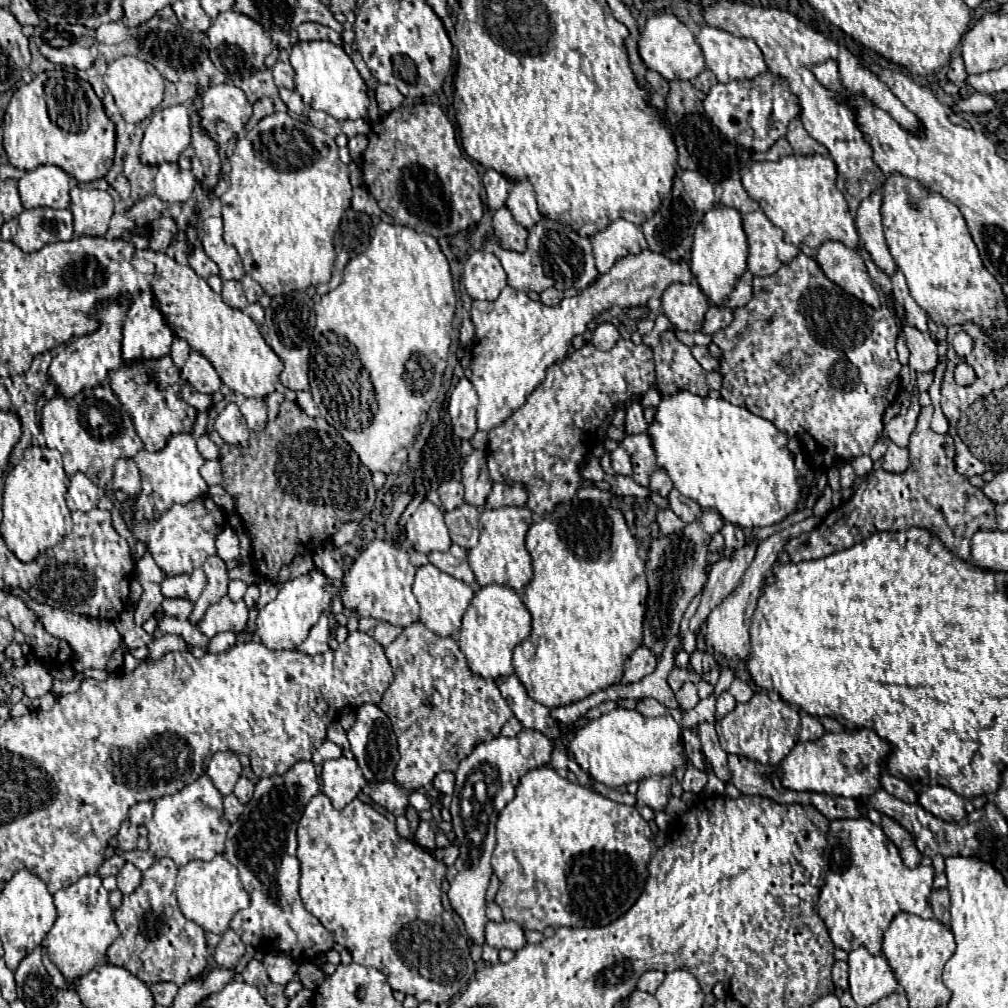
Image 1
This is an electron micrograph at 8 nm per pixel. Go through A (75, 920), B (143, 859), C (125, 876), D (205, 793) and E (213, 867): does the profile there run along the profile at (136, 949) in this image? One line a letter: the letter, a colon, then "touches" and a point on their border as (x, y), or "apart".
A: touches (118, 935)
B: touches (150, 866)
C: touches (137, 886)
D: touches (169, 858)
E: touches (180, 909)

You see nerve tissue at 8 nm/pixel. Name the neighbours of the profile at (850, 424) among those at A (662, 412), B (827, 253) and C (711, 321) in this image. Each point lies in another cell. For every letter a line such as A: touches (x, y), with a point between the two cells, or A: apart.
A: touches (756, 414)
B: touches (844, 289)
C: touches (725, 326)

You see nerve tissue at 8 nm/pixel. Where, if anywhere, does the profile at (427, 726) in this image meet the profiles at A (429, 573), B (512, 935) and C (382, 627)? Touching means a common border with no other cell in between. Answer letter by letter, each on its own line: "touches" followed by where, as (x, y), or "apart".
A: touches (432, 631)
B: apart
C: touches (394, 639)

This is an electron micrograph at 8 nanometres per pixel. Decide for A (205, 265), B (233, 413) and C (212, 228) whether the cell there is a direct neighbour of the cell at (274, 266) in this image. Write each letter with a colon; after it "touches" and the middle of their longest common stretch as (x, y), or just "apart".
A: apart
B: apart
C: touches (232, 246)

